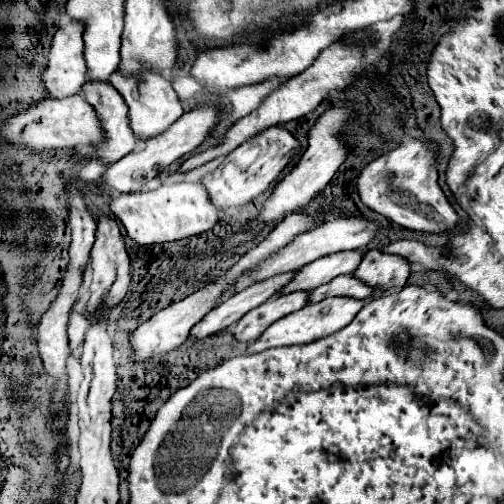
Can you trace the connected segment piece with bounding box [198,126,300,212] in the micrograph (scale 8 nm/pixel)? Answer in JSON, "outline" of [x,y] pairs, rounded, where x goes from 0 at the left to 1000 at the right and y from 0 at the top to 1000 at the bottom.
{"outline":[[[540,250],[532,258],[520,258],[512,270],[500,278],[476,286],[460,306],[452,306],[440,325],[401,349],[393,361],[409,373],[413,389],[421,393],[421,405],[437,417],[460,417],[460,413],[480,413],[484,405],[500,401],[508,389],[528,381],[560,345],[560,333],[595,302],[591,278],[571,262],[552,250]]]}

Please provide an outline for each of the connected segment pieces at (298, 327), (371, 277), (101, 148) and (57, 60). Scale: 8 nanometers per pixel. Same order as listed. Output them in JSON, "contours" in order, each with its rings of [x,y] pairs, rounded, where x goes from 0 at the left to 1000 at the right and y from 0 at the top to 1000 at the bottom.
{"contours":[[[[651,591],[651,595],[639,595],[631,603],[607,603],[599,615],[579,619],[579,623],[556,631],[552,639],[544,639],[512,675],[492,683],[492,702],[524,698],[524,694],[548,690],[548,687],[611,683],[627,671],[655,667],[655,663],[679,655],[687,643],[694,643],[702,635],[702,627],[710,623],[710,615],[718,611],[718,603],[722,603],[722,595],[702,595],[702,591]]],[[[742,492],[742,496],[722,500],[718,520],[710,524],[710,532],[698,548],[730,567],[750,567],[758,575],[766,575],[774,567],[802,571],[802,563],[813,548],[813,524],[794,508],[762,504]]],[[[171,163],[167,194],[198,234],[206,278],[187,290],[183,313],[222,325],[270,294],[270,274],[254,250],[254,210],[234,179],[210,163]]],[[[131,40],[107,67],[95,107],[91,139],[83,143],[83,167],[95,179],[95,194],[119,198],[155,187],[167,167],[167,83],[163,48]]]]}

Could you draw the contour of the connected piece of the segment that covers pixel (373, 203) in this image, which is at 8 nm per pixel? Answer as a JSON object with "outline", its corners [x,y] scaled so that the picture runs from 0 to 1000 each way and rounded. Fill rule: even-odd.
{"outline":[[[810,274],[790,294],[762,302],[734,325],[726,325],[706,349],[706,381],[714,401],[738,421],[794,444],[810,456],[881,460],[901,456],[909,425],[869,369],[865,298],[833,274]]]}

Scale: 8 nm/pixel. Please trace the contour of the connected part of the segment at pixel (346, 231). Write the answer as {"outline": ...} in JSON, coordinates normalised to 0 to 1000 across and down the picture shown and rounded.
{"outline":[[[667,433],[667,437],[647,437],[631,448],[623,448],[619,456],[587,468],[575,484],[567,484],[563,492],[556,492],[556,500],[544,500],[532,516],[520,516],[520,524],[512,524],[508,532],[500,532],[488,548],[484,548],[484,563],[468,563],[468,571],[484,571],[492,563],[508,563],[516,556],[528,556],[532,548],[548,548],[548,540],[583,540],[595,536],[599,528],[615,524],[627,512],[651,508],[651,504],[667,504],[667,500],[683,500],[683,496],[722,496],[726,484],[746,468],[750,448],[742,440],[730,440],[722,433]]]}

